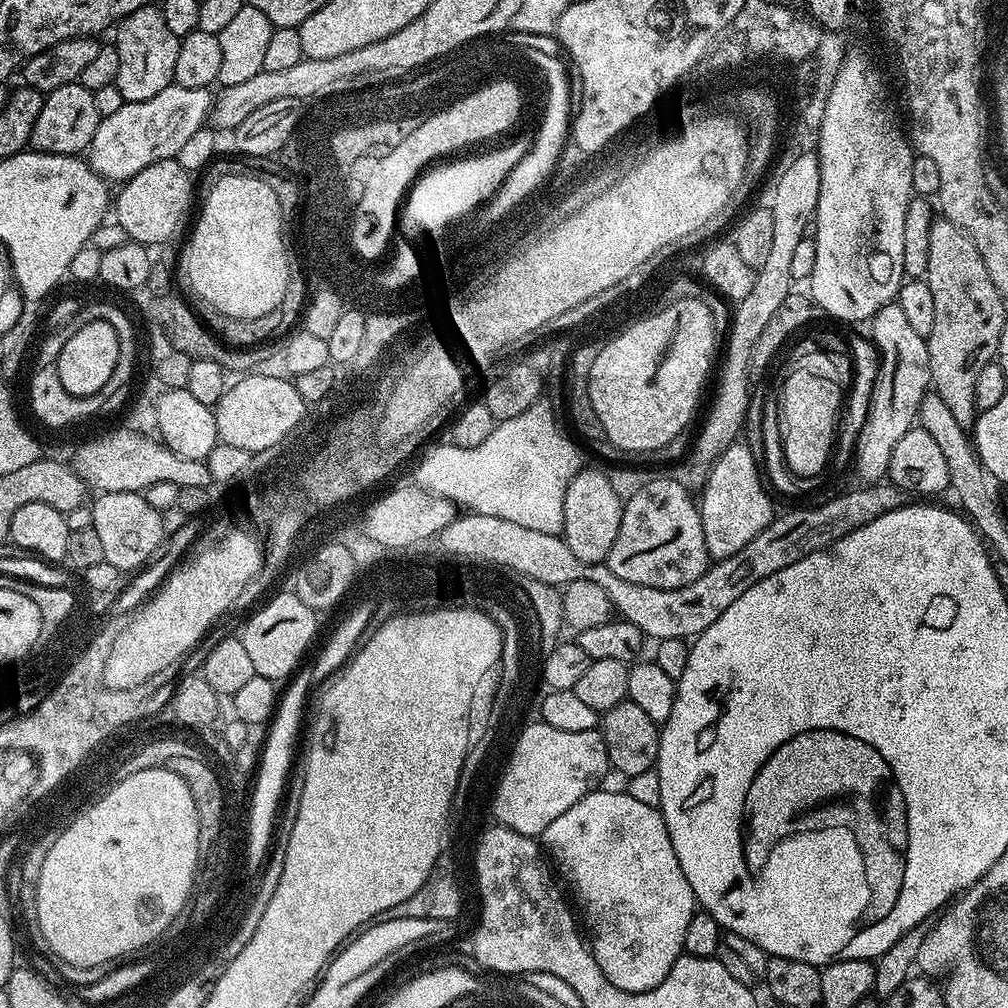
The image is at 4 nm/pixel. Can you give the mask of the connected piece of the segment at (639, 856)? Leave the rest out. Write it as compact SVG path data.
M593 790L586 797L586 805L588 804L589 812L588 832L580 832L580 823L584 820L583 812L585 805L578 803L570 806L565 813L562 813L558 818L554 818L546 826L548 830L547 845L551 845L552 852L556 853L556 856L559 856L560 860L563 861L563 867L570 874L570 879L575 880L575 884L579 885L579 890L583 893L584 899L590 902L590 911L597 926L597 930L590 935L590 947L604 977L614 986L618 986L620 992L646 992L658 987L662 981L668 979L674 962L684 952L686 926L690 926L690 918L695 916L698 911L696 895L690 886L690 882L686 882L686 874L682 874L682 866L678 862L678 858L674 854L674 846L670 842L668 827L664 825L664 818L660 815L659 811L653 805L651 808L646 801L639 800L636 796L627 796L624 792L600 791Z

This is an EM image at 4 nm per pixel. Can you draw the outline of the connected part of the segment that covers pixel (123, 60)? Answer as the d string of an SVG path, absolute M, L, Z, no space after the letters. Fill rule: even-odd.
M159 7L134 10L119 21L115 32L114 47L118 50L118 78L115 85L125 101L146 102L173 83L174 62L178 62L181 37L170 34Z

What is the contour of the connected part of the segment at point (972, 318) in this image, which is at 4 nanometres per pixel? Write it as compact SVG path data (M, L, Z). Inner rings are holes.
M943 218L933 219L930 226L930 262L926 279L930 286L930 295L934 298L934 327L926 337L930 354L931 387L935 395L946 404L954 421L968 430L975 425L978 415L978 374L982 374L982 366L991 364L996 359L998 338L1002 338L1002 326L1006 323L1006 300L998 290L994 290L994 282L990 282L990 274L986 274L986 265L982 262L982 254L978 254L978 246L974 246L967 234L954 226L954 222Z

